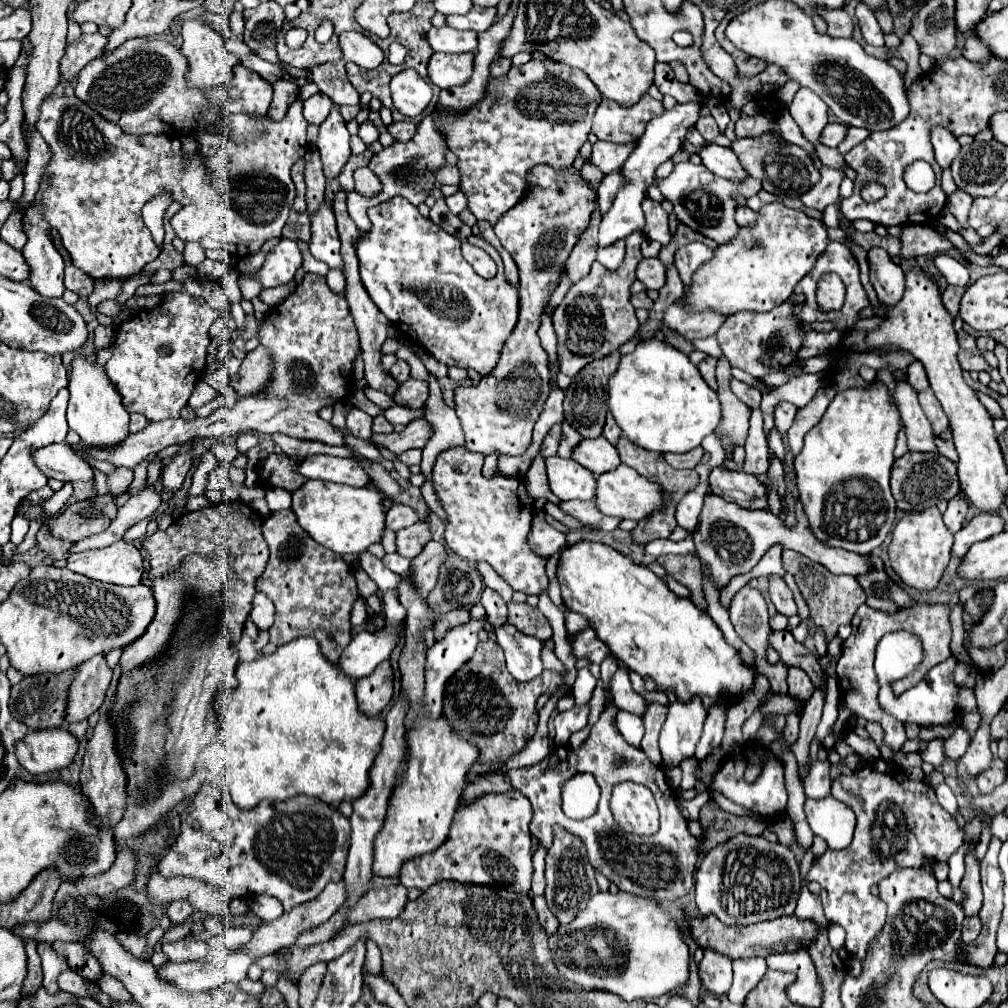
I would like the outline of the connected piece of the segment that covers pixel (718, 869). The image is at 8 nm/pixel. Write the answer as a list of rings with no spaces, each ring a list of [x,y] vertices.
[[[738,834],[706,852],[696,870],[696,904],[700,914],[714,914],[728,926],[790,916],[794,914],[798,896],[800,874],[794,854],[764,836]]]

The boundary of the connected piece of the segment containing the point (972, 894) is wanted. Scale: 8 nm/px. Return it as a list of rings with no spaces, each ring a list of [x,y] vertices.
[[[974,848],[966,852],[966,872],[964,872],[960,888],[964,892],[962,906],[964,906],[966,916],[978,914],[982,906],[982,888],[980,888],[980,862],[974,856]]]

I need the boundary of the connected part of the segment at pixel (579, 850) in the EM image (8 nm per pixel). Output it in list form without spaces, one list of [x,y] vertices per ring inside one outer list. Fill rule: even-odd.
[[[556,828],[554,842],[546,854],[546,900],[554,916],[560,920],[560,924],[568,924],[586,904],[588,900],[600,890],[594,878],[594,866],[586,860],[586,846],[578,836],[572,836],[572,832],[566,832],[564,828]]]

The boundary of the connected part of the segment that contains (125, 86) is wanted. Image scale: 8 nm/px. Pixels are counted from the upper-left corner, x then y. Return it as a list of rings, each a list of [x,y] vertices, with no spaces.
[[[134,38],[116,48],[114,54],[88,62],[80,70],[74,90],[100,116],[132,136],[190,136],[194,128],[204,128],[224,114],[246,114],[258,124],[258,134],[264,134],[262,120],[272,100],[272,84],[268,80],[236,64],[234,80],[228,88],[200,90],[186,84],[186,68],[186,56],[182,56],[178,46],[154,38]]]

